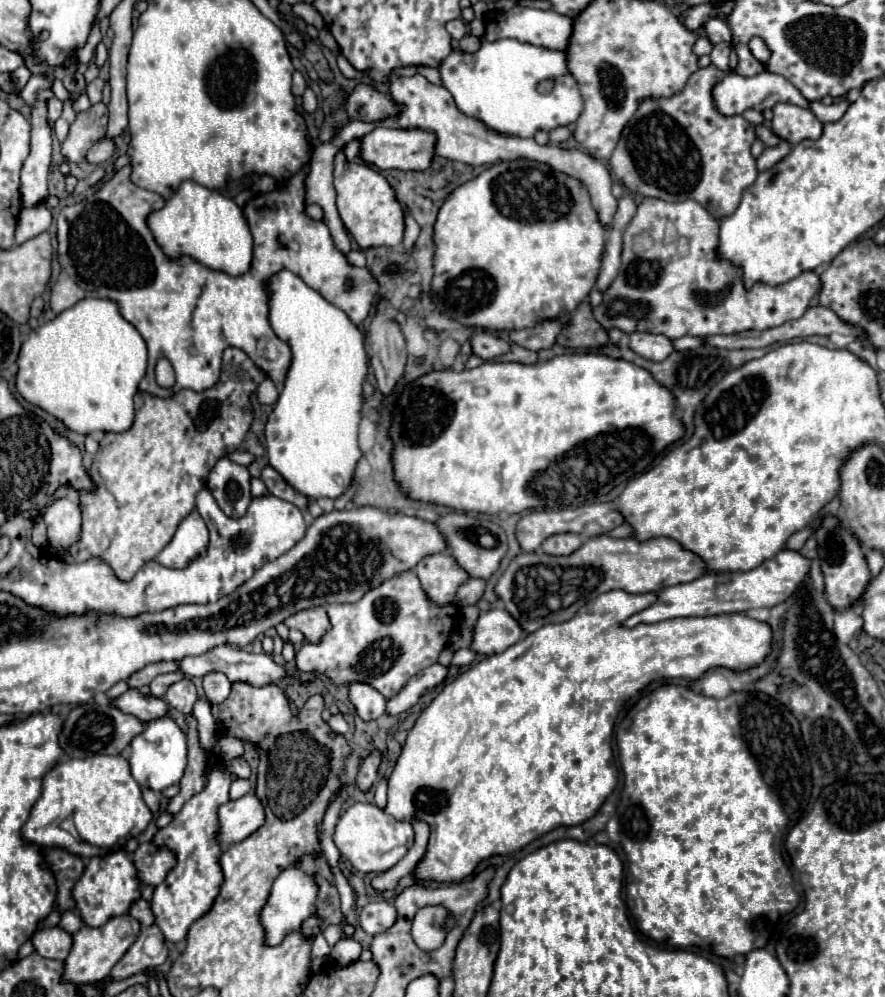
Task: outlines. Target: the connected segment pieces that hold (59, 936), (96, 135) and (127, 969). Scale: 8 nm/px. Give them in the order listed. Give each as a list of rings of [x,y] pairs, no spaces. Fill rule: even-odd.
[[[60,926],[42,928],[42,930],[34,932],[32,942],[40,956],[54,958],[54,960],[66,960],[68,952],[72,948],[72,934],[68,934]]]
[[[102,102],[92,104],[86,112],[78,112],[76,120],[70,126],[70,134],[62,144],[64,158],[68,162],[82,164],[92,144],[106,136],[106,124],[108,124],[108,108]]]
[[[152,924],[140,932],[138,940],[130,946],[130,950],[122,956],[122,960],[118,960],[118,964],[110,972],[110,978],[124,980],[146,968],[156,968],[164,964],[166,956],[168,956],[168,948],[164,936],[160,928]]]

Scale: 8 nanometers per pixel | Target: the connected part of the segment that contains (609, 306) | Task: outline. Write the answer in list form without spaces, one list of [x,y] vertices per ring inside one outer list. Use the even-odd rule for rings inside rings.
[[[644,198],[624,232],[618,276],[604,292],[604,302],[594,308],[596,320],[606,330],[648,330],[674,340],[680,336],[716,336],[774,328],[800,318],[808,310],[820,290],[820,276],[814,270],[802,272],[778,286],[754,284],[748,290],[742,280],[742,268],[718,256],[716,228],[718,220],[694,200],[664,202]]]

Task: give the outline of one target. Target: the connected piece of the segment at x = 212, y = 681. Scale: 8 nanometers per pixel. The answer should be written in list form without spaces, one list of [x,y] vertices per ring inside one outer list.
[[[210,672],[208,676],[202,678],[202,688],[212,704],[224,702],[230,694],[230,686],[232,682],[222,672]]]

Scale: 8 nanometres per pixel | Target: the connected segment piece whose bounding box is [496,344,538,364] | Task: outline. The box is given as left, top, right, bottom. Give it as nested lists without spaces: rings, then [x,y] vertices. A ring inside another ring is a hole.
[[[512,344],[510,346],[510,352],[496,358],[500,362],[520,362],[520,364],[536,364],[538,360],[538,354],[532,352],[532,350],[526,350],[526,348],[520,348],[518,344]]]

